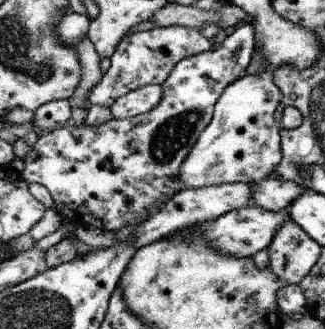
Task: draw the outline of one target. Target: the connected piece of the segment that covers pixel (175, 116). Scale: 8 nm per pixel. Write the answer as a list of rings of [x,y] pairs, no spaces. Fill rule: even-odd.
[[[252,23],[225,38],[219,48],[181,60],[162,85],[161,103],[145,115],[131,119],[112,119],[100,126],[81,127],[66,124],[61,129],[51,130],[38,138],[35,146],[22,161],[22,178],[29,183],[45,186],[54,201],[54,210],[74,227],[87,226],[105,231],[118,231],[127,223],[143,222],[151,216],[149,210],[161,208],[181,188],[174,180],[181,164],[193,149],[203,130],[214,114],[214,107],[221,94],[233,82],[247,75],[247,68],[256,50],[256,35]]]

